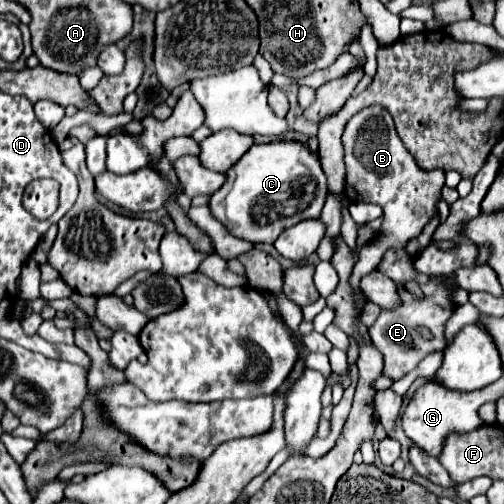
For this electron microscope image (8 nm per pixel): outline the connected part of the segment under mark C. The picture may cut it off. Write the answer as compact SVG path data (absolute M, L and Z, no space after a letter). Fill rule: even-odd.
M282 140L254 144L226 172L226 184L210 196L208 208L232 236L252 244L272 244L280 232L286 230L286 220L290 228L302 220L320 218L326 196L326 176L320 168L318 156L314 156L304 144Z

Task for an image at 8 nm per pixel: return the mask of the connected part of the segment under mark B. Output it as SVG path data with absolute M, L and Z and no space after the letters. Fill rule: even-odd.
M368 106L352 116L344 128L342 144L346 164L346 198L350 202L372 202L384 210L378 232L386 232L386 236L378 236L374 244L366 244L366 248L362 248L358 254L358 264L354 266L349 279L355 293L359 293L360 278L378 266L384 252L404 248L404 244L410 238L416 238L422 232L422 226L436 214L436 202L444 186L444 172L426 172L416 166L412 154L404 148L396 134L392 116L382 106Z

